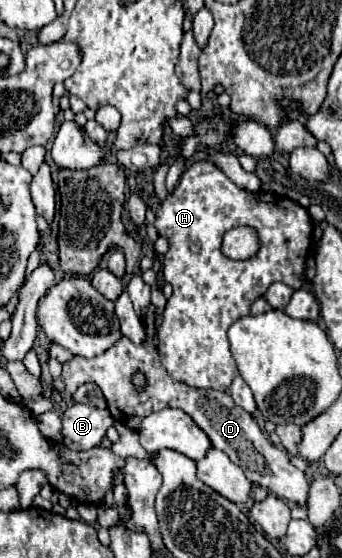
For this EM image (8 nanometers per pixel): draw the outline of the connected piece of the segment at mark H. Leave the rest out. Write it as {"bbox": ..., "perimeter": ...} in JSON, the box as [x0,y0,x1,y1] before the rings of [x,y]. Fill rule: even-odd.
{"bbox":[156,162,314,392],"perimeter":[[[194,162],[182,176],[180,182],[170,194],[160,210],[156,212],[156,228],[160,236],[168,240],[168,252],[162,260],[162,278],[172,284],[172,296],[166,302],[162,326],[158,330],[160,344],[158,354],[162,366],[170,374],[172,380],[184,382],[192,388],[212,388],[226,392],[238,376],[238,368],[234,364],[230,346],[228,346],[228,328],[238,318],[250,314],[250,306],[256,298],[264,296],[270,284],[284,282],[286,286],[298,290],[304,284],[304,262],[312,240],[314,222],[304,206],[294,200],[286,200],[286,196],[278,196],[274,192],[248,192],[238,188],[218,166],[212,162]],[[236,226],[250,226],[256,230],[260,246],[258,252],[250,260],[230,260],[222,254],[222,236],[226,230]]]}

